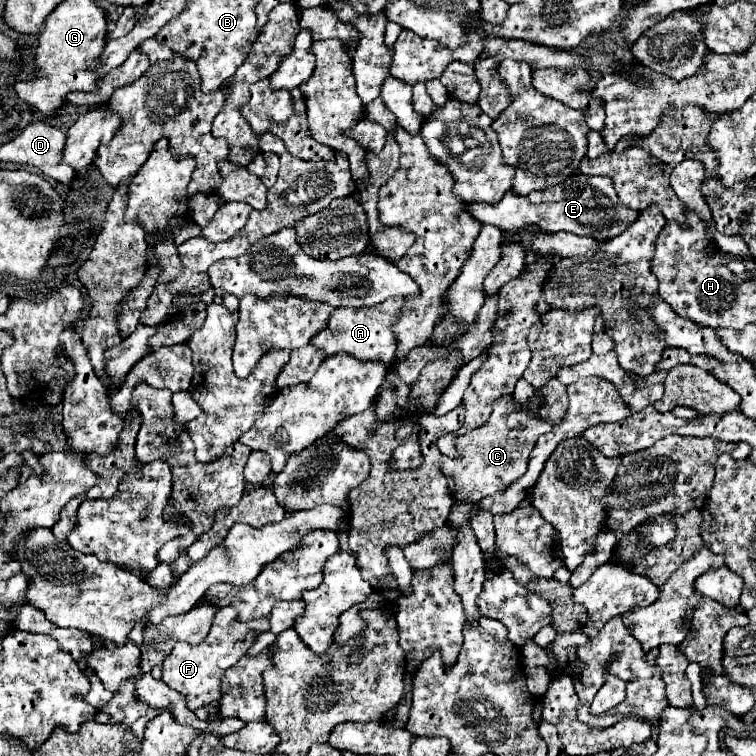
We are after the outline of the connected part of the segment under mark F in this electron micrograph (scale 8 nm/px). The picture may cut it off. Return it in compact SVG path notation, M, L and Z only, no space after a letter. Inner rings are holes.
M221 608L213 620L209 636L201 644L175 644L175 648L163 662L163 682L185 696L189 710L203 706L217 708L221 700L221 678L225 676L225 670L235 666L239 658L245 656L261 630L265 630L263 622L241 624L235 620L235 610Z

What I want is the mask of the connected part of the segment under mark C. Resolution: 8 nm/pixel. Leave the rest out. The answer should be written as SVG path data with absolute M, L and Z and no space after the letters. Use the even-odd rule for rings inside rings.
M509 396L503 400L495 400L487 424L457 438L455 448L461 456L441 456L441 472L447 478L451 498L467 500L473 504L485 496L505 492L515 480L525 474L531 450L535 448L539 436L543 436L545 432L551 432L551 424L535 416L523 416L521 412L515 412L515 408L511 408Z

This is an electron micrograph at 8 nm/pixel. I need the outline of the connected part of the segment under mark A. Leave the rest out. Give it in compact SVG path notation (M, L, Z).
M403 298L387 300L383 304L371 306L371 308L335 308L331 314L327 326L311 338L309 344L315 348L323 350L325 354L335 354L335 352L345 352L353 354L357 360L369 362L385 362L389 364L395 358L395 336L391 332L391 324L395 322L395 316L399 314L399 308L403 306Z

